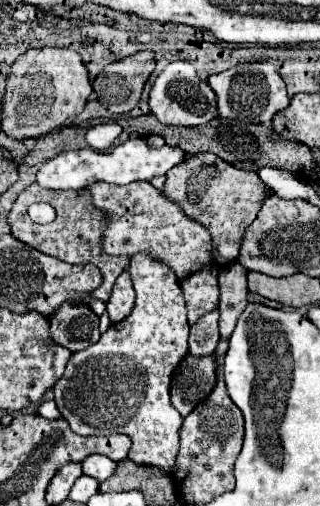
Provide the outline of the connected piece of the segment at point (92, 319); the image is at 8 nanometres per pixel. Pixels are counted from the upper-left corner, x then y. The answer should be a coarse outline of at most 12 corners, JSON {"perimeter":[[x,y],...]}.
{"perimeter":[[62,303],[50,319],[58,345],[76,353],[99,340],[99,317]]}

